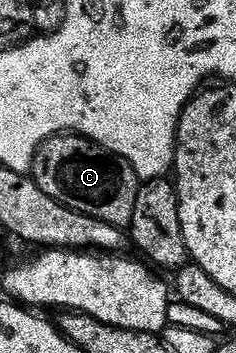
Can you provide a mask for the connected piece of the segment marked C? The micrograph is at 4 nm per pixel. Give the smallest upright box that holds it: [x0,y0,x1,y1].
[29,135,140,228]

